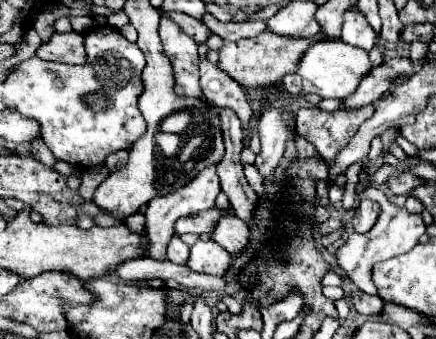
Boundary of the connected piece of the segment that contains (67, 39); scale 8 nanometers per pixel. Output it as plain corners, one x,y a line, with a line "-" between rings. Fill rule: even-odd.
78,32
54,34
48,42
44,42
38,48
36,56
42,60
54,60
54,62
66,62
66,64
84,64
86,52
84,52
82,34
78,34

